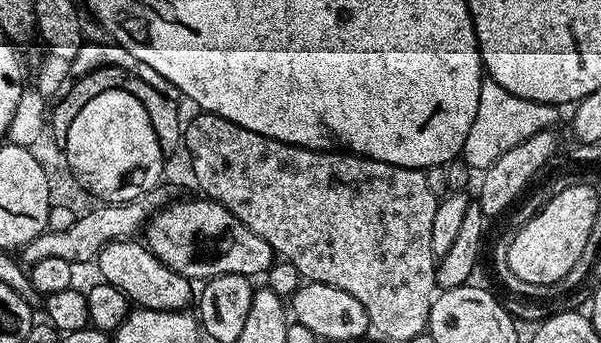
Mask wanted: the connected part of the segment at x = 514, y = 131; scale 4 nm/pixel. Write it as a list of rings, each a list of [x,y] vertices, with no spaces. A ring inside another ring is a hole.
[[[485,80],[480,87],[480,102],[470,131],[464,137],[462,157],[473,170],[483,171],[497,161],[506,151],[520,145],[535,133],[547,130],[552,121],[553,106],[528,101],[506,91],[497,81]]]

